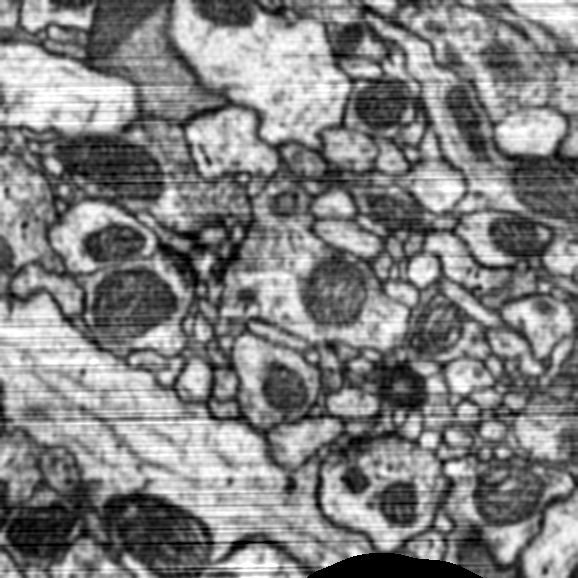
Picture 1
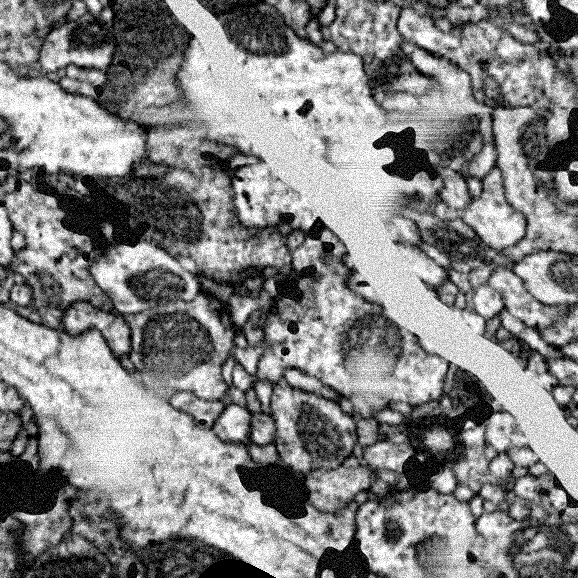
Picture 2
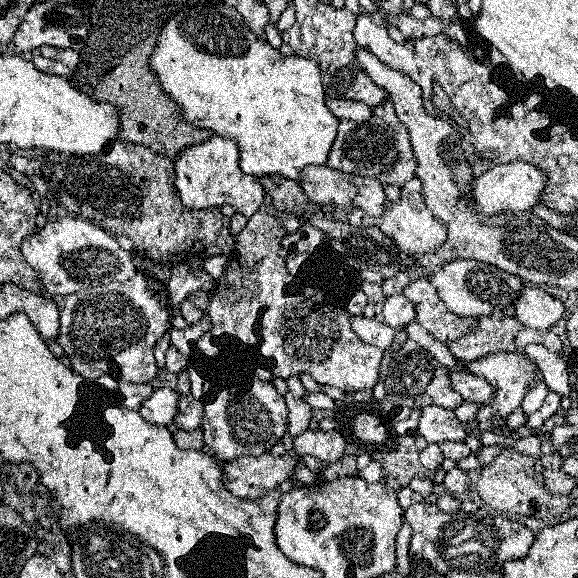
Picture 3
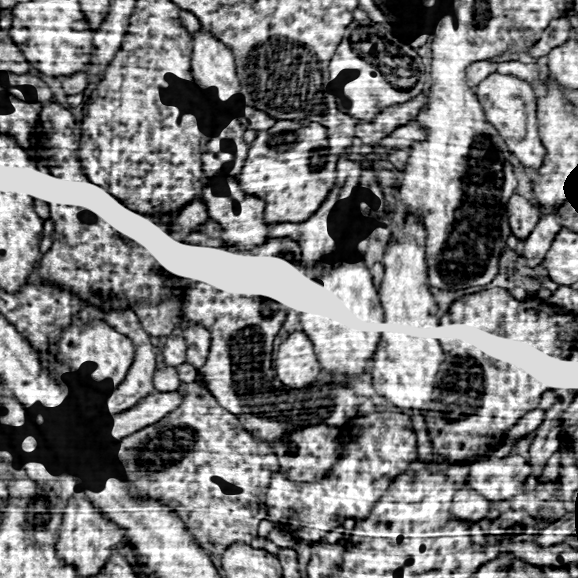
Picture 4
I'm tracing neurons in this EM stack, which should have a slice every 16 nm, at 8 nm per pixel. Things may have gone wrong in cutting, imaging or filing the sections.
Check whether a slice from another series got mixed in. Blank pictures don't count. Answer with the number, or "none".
4

